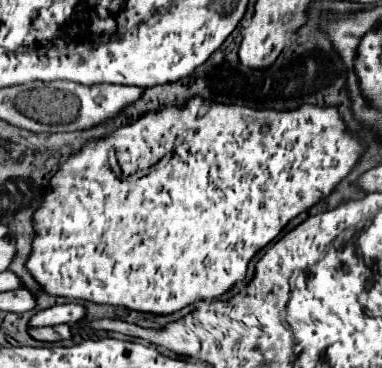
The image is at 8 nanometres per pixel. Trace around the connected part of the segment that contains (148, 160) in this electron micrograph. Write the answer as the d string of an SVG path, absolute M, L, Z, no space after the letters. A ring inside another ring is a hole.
M193 98L187 102L185 108L163 108L161 112L145 114L132 122L131 126L125 126L107 138L85 144L81 152L73 154L61 166L61 170L51 178L53 192L45 196L45 200L41 202L39 210L33 216L37 236L33 240L33 252L27 260L27 268L33 274L33 278L49 294L55 294L55 296L65 296L69 300L77 298L77 300L97 302L97 304L125 306L131 310L153 312L153 314L177 312L197 300L217 298L225 294L227 290L231 290L231 286L245 276L247 264L255 256L255 252L261 250L265 244L269 244L285 228L285 224L291 218L311 208L319 198L331 194L333 188L351 172L361 152L363 152L363 144L355 136L349 136L345 132L345 126L337 114L337 108L319 108L319 106L305 104L291 112L275 112L275 110L253 110L253 108L231 106L231 104L215 104L201 98ZM115 152L117 166L111 166L109 154L115 154Z

